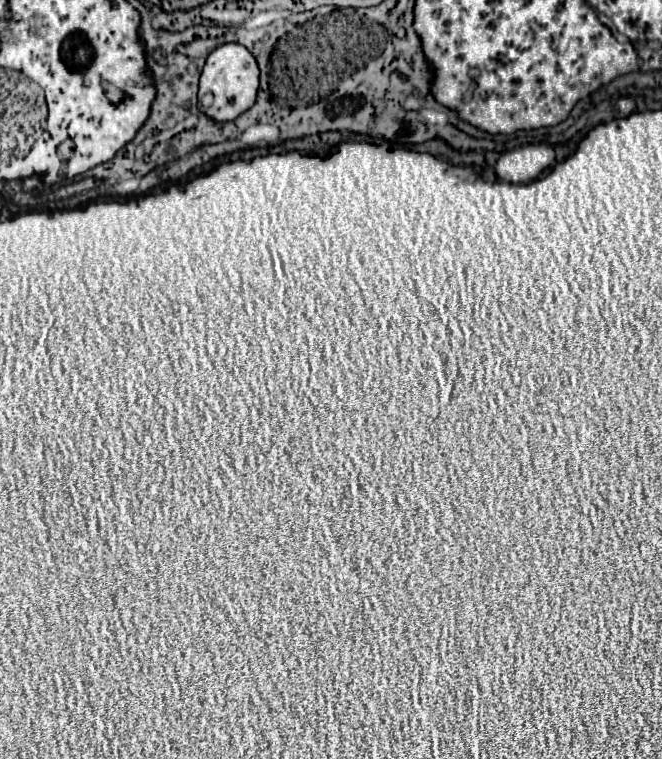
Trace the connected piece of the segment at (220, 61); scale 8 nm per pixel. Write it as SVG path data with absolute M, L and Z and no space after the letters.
M227 43L223 47L217 47L207 57L201 73L199 95L213 93L213 105L209 109L203 109L203 113L215 123L233 121L241 113L253 107L257 87L259 87L259 67L255 63L255 57L243 45L237 45L237 43Z

